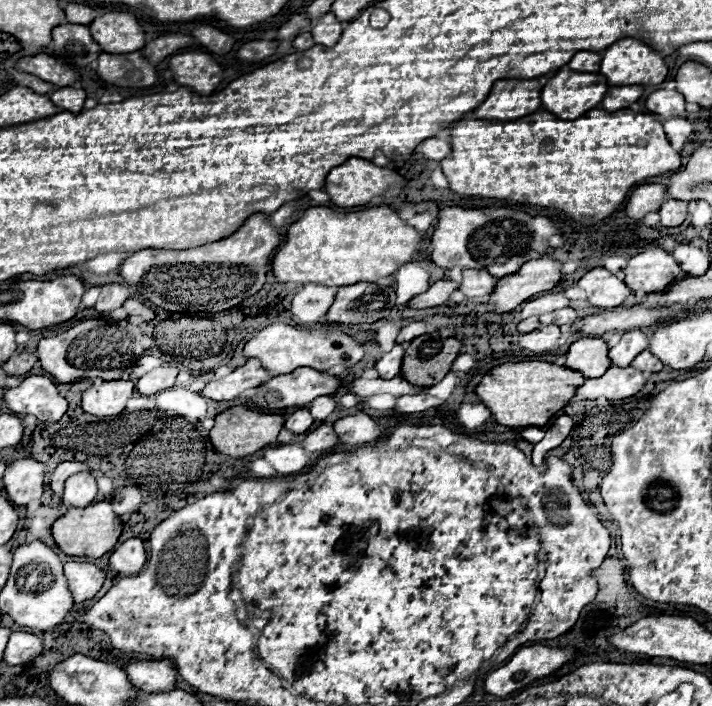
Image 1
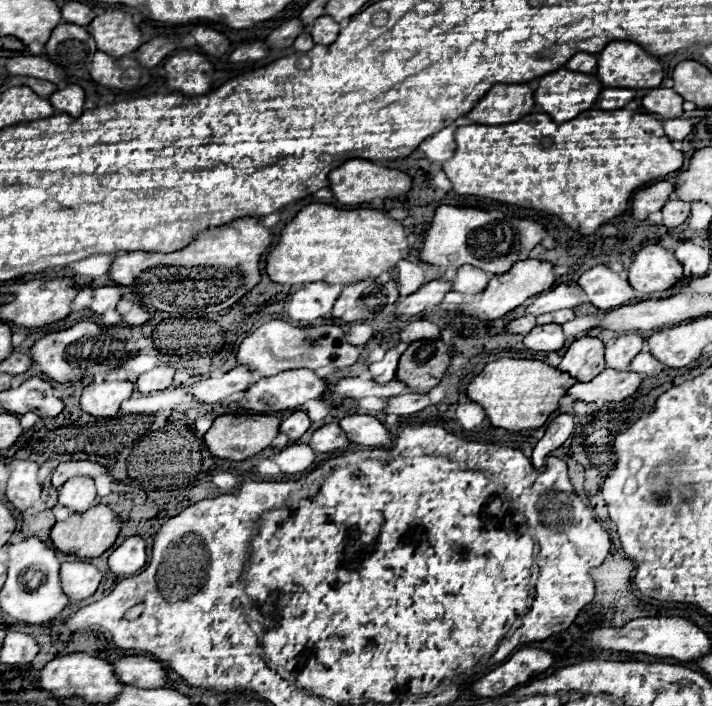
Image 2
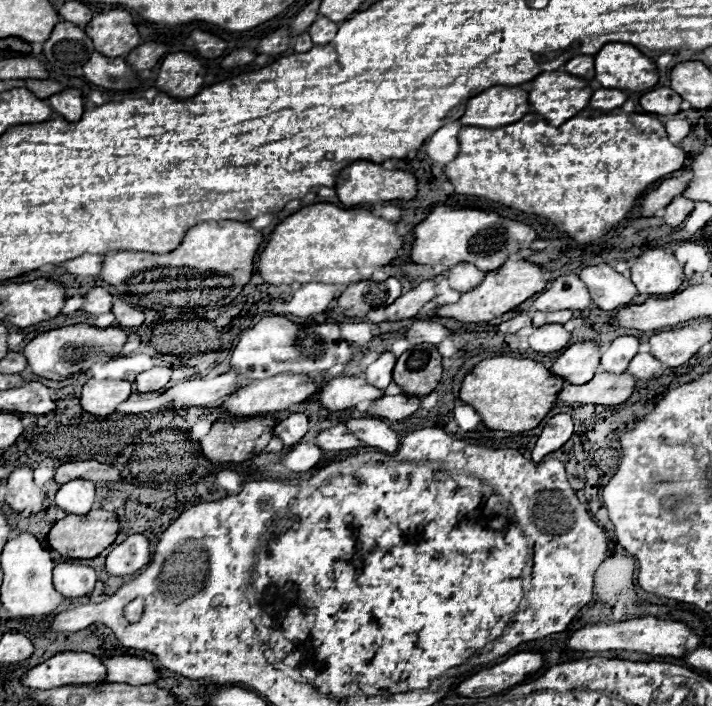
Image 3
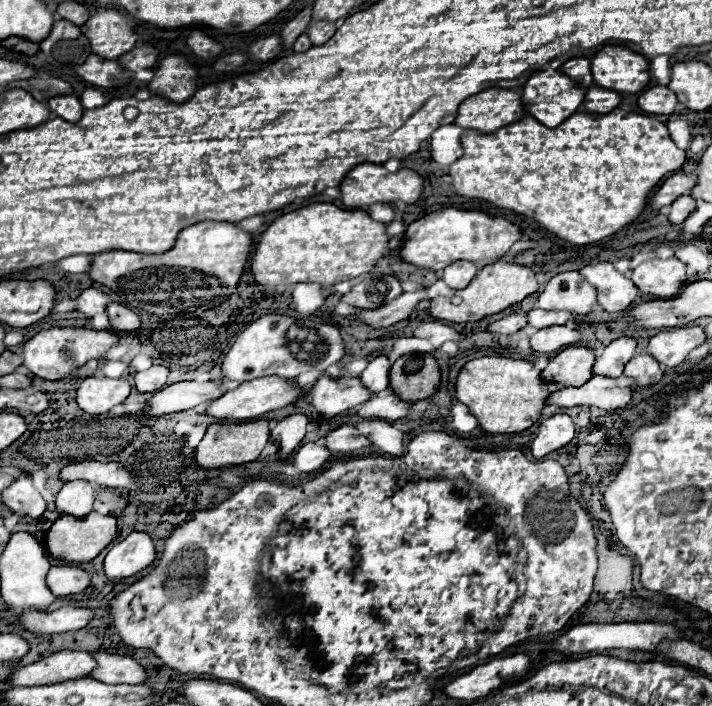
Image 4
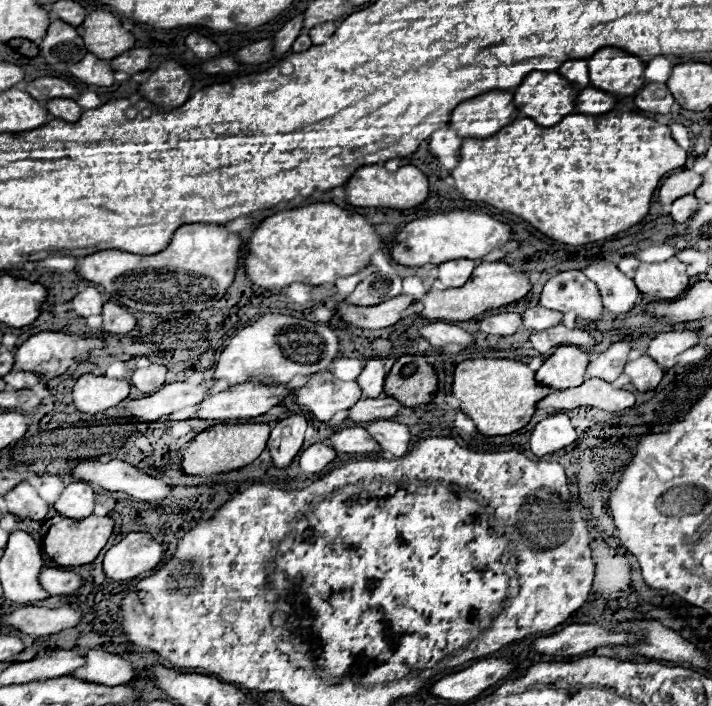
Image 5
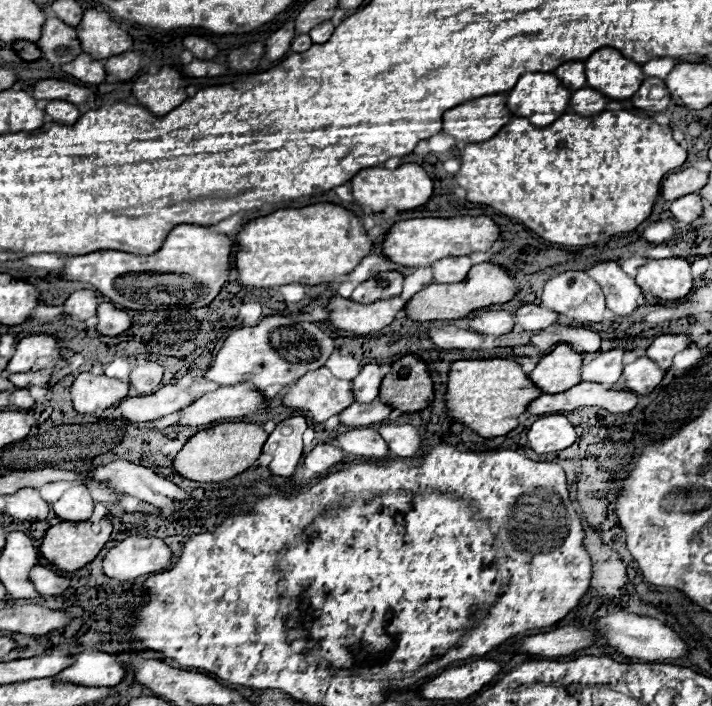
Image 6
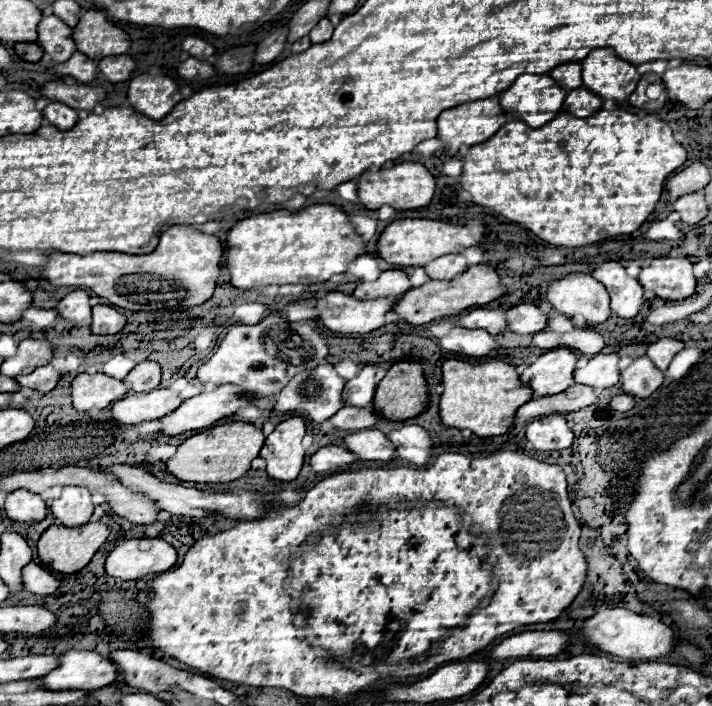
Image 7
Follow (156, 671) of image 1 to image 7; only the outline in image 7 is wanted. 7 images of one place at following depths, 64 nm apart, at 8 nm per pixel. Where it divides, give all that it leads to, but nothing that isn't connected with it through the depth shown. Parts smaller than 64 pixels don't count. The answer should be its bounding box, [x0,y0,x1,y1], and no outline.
[38,650,116,690]

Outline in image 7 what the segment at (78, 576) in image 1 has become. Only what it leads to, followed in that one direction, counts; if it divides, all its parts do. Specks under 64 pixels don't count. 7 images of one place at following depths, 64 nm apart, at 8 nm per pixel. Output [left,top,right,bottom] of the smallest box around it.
[22,562,60,596]

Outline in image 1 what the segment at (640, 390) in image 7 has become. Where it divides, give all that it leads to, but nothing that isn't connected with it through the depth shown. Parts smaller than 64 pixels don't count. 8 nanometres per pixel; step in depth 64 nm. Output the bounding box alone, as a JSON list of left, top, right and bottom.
[632,350,662,372]

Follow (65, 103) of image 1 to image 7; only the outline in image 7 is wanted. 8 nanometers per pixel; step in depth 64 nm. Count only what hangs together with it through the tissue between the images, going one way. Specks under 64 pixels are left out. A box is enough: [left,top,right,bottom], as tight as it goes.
[42,102,78,130]

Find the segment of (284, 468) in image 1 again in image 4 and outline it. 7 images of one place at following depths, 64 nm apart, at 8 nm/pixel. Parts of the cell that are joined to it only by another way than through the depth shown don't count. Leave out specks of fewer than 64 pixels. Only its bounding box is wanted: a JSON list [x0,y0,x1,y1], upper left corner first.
[292,442,330,472]

